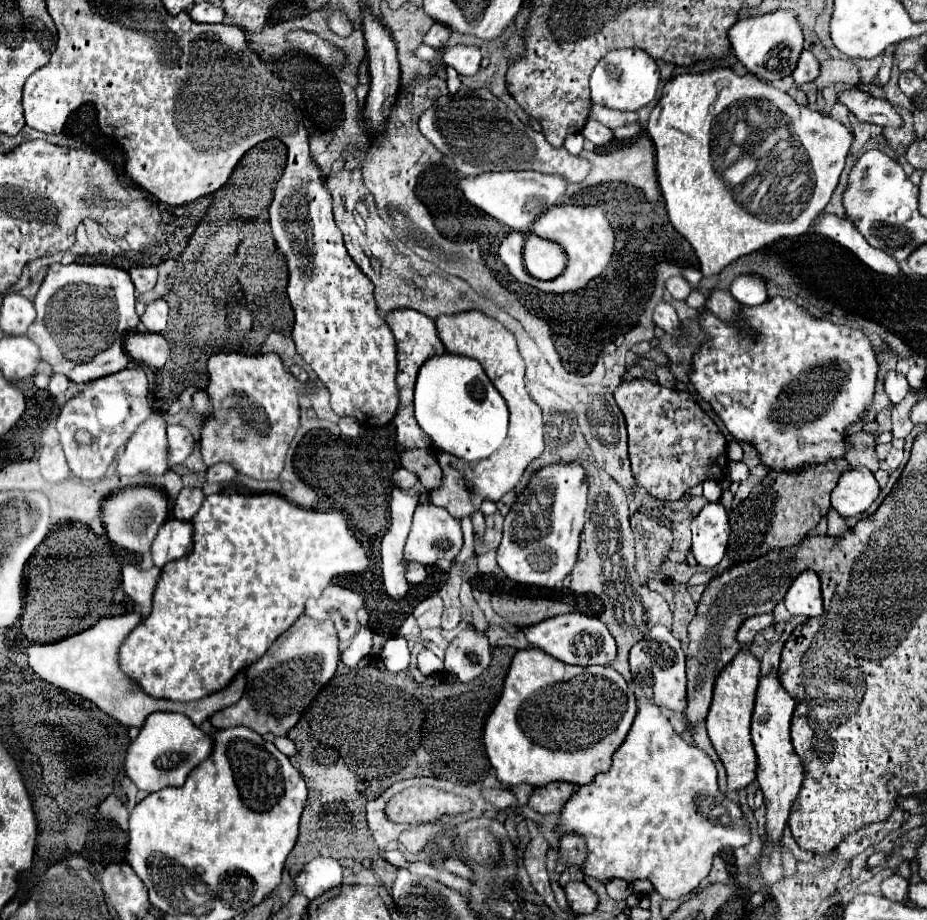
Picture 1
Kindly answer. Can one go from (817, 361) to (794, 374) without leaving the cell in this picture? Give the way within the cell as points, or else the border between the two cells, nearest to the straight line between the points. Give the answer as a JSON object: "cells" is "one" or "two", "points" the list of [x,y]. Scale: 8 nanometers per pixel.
{"cells":"one","points":[[806,360]]}

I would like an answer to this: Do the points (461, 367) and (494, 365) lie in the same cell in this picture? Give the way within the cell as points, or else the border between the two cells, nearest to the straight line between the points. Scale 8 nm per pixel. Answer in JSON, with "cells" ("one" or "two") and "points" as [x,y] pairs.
{"cells":"two","points":[[446,351],[477,360],[484,368],[485,374],[493,383],[493,386],[497,388],[499,394],[505,399],[509,409],[510,420],[504,444]]}

